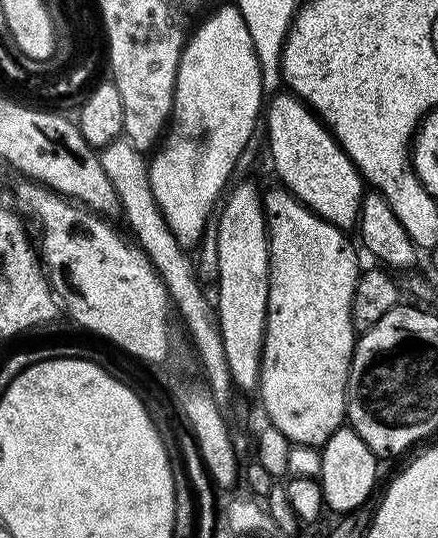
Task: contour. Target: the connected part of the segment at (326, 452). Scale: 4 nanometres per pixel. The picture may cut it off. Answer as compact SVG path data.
M349 425L338 427L336 433L332 433L332 437L328 437L328 441L322 444L320 454L320 467L316 478L322 486L323 504L329 510L331 507L338 511L339 516L363 510L378 483L379 456L374 455L368 445L364 445L360 433L356 433Z

